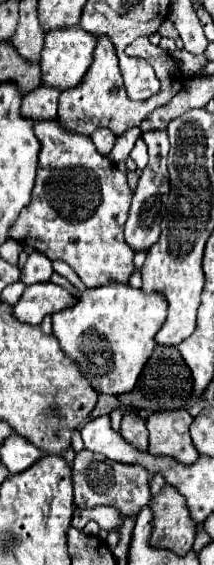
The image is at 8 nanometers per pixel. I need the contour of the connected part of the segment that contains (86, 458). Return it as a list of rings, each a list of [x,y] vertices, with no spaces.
[[[82,450],[72,466],[74,482],[74,504],[76,508],[94,508],[94,506],[114,506],[122,514],[138,514],[142,506],[150,500],[150,474],[146,470],[100,470],[100,456]]]

